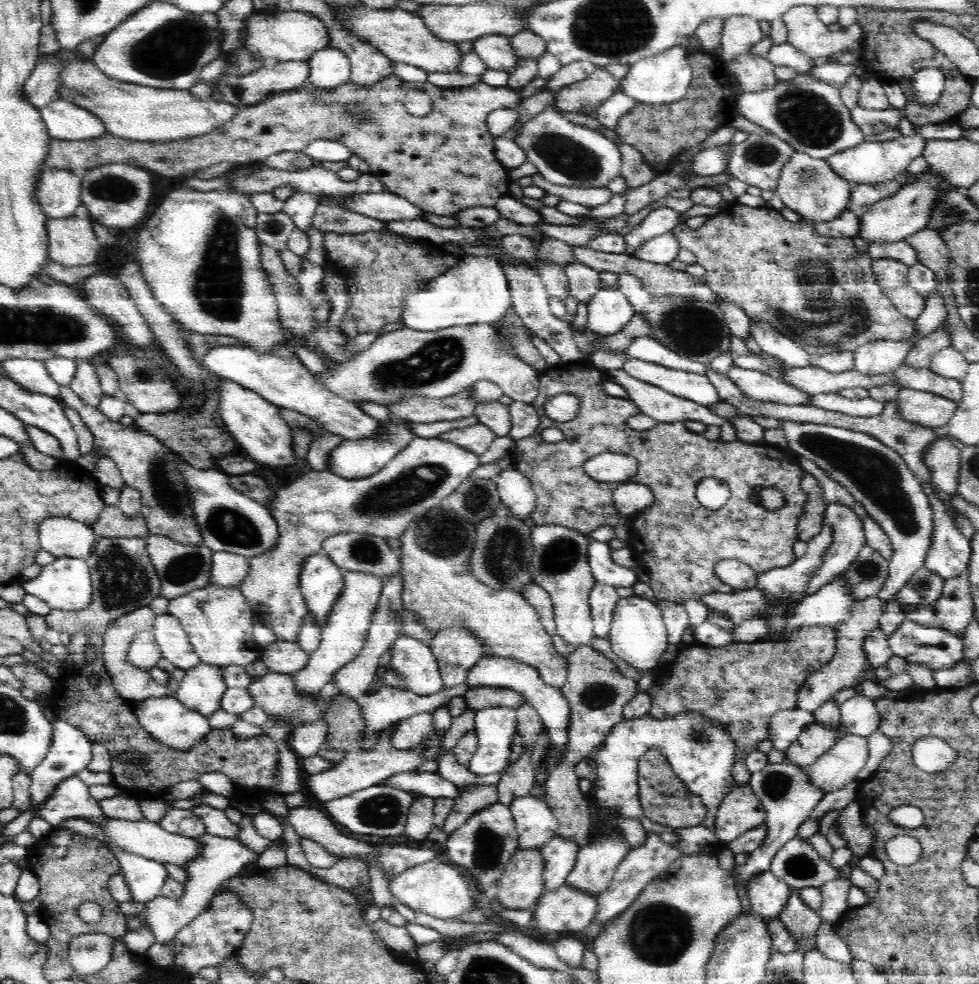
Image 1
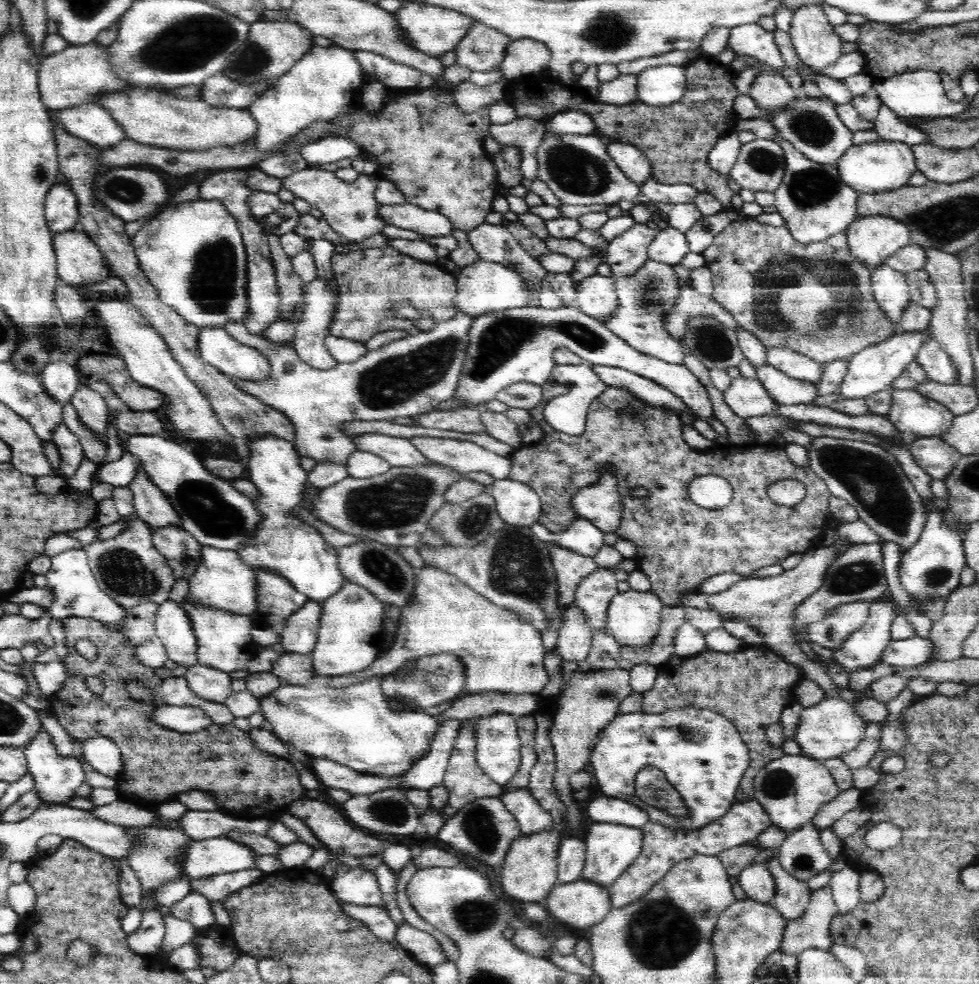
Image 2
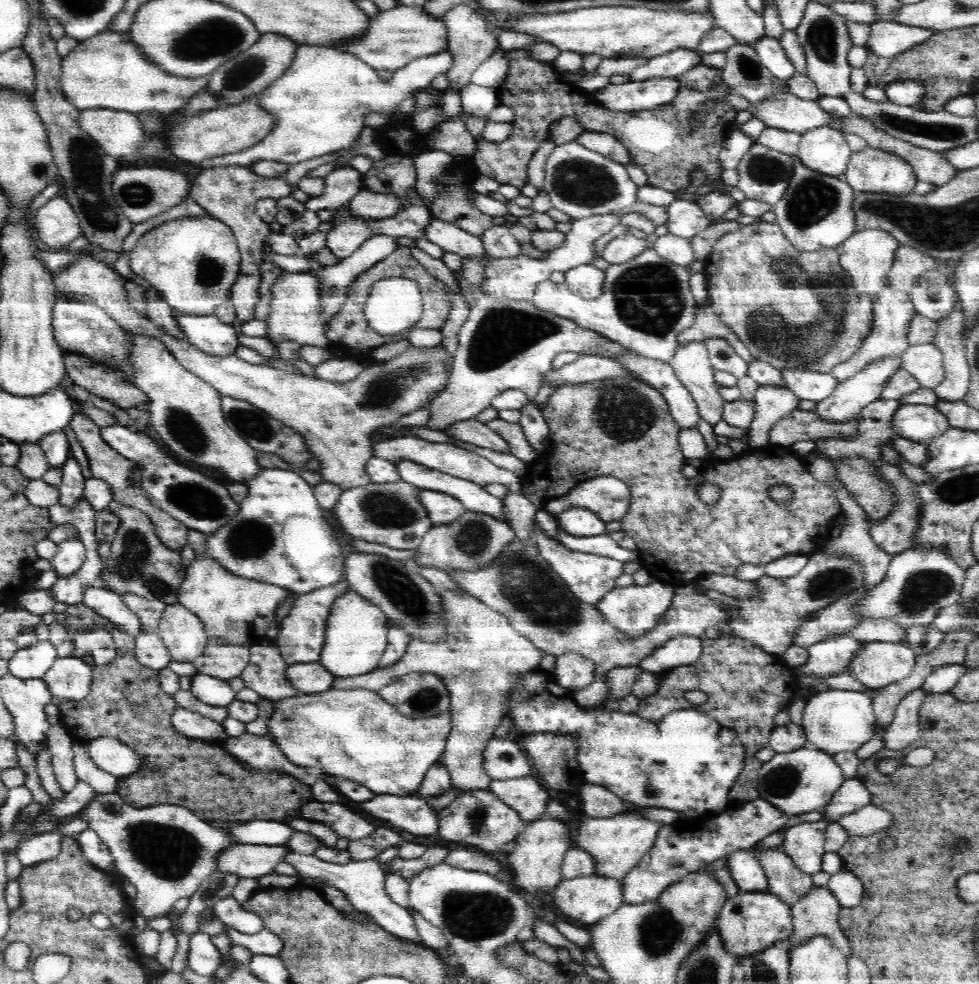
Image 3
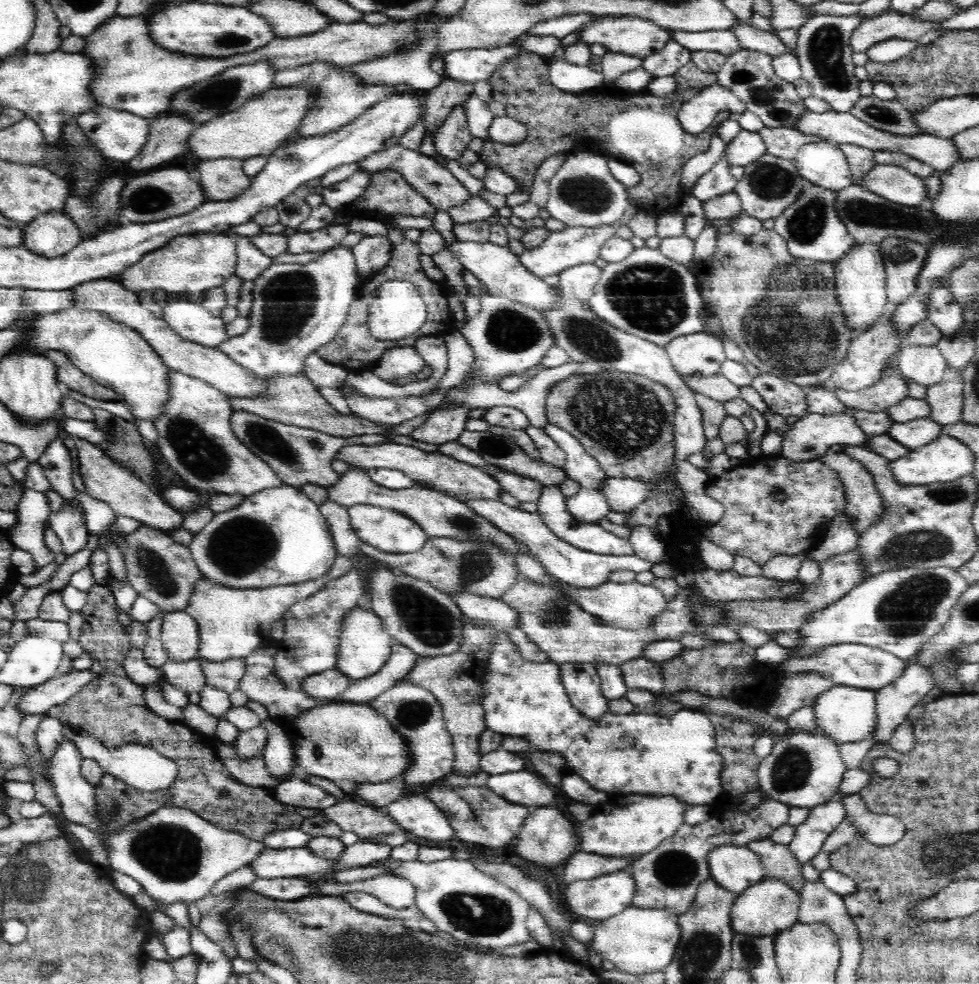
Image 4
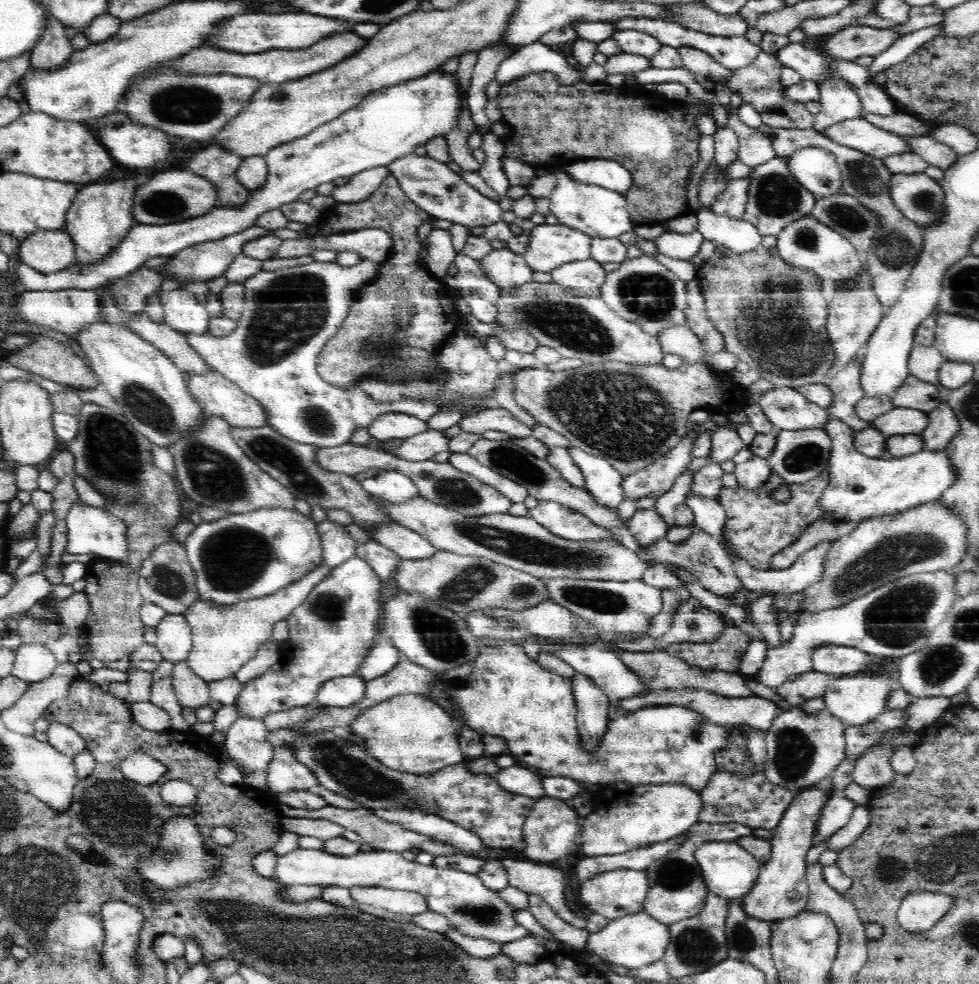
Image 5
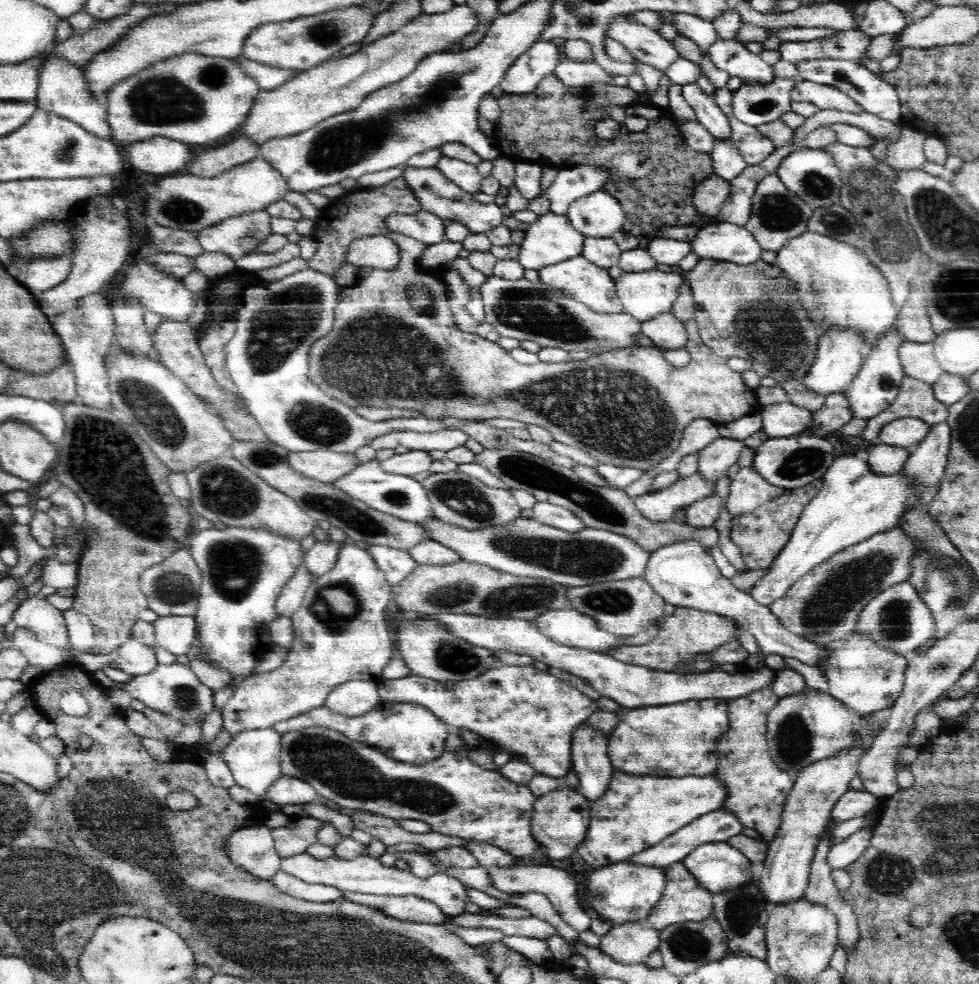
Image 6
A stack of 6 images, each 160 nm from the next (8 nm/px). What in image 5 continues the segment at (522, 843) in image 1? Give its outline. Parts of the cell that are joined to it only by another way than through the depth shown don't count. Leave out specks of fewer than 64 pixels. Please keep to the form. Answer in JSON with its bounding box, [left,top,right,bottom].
[494,765,546,800]

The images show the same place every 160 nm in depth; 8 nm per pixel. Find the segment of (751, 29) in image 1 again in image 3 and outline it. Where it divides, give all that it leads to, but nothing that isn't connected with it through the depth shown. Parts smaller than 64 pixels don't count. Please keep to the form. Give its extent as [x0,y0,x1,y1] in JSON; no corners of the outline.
[750,36,797,81]

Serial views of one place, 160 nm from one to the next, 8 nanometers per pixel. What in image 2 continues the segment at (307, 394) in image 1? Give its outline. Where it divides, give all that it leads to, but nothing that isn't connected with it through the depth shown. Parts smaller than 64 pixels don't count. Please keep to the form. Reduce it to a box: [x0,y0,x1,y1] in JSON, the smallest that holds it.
[198,327,428,468]

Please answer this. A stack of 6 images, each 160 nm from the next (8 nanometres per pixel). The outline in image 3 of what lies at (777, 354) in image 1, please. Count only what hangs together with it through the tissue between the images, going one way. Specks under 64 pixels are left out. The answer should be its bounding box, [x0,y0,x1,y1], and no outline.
[782,368,839,402]

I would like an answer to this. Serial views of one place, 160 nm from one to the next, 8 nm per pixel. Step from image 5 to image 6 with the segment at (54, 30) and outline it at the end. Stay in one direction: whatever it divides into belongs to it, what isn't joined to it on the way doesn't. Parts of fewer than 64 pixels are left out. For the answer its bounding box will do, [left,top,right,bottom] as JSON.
[37,54,113,141]

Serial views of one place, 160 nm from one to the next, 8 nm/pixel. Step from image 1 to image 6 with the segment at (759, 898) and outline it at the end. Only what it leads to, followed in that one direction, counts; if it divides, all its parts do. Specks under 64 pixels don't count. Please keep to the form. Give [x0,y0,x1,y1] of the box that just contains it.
[681,841,752,893]

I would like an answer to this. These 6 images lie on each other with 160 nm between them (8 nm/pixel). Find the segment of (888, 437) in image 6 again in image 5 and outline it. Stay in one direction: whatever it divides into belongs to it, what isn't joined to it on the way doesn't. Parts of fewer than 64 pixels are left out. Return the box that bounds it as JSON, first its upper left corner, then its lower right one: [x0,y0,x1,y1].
[873,408,928,437]

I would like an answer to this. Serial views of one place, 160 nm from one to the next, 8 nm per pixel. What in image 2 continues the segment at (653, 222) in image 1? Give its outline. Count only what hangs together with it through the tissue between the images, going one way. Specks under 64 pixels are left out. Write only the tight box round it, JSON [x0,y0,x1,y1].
[602,223,661,278]

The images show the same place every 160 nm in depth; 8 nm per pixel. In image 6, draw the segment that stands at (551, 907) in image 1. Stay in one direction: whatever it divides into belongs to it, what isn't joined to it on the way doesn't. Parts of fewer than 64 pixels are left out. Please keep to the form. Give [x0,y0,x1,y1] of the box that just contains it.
[588,861,666,924]

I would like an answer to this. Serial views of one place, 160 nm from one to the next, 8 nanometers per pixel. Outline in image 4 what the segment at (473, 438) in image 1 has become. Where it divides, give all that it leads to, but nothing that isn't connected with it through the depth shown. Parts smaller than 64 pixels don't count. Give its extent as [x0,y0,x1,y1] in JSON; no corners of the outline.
[335,441,501,501]

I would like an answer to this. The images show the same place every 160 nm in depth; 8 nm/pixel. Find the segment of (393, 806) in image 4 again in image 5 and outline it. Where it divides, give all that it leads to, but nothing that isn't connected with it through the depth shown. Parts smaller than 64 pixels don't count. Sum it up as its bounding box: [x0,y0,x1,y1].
[377,808,486,853]

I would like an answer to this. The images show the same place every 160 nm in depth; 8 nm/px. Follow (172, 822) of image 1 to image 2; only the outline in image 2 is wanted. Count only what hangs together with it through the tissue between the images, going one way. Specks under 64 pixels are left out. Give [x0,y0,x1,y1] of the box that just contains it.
[91,801,275,841]

